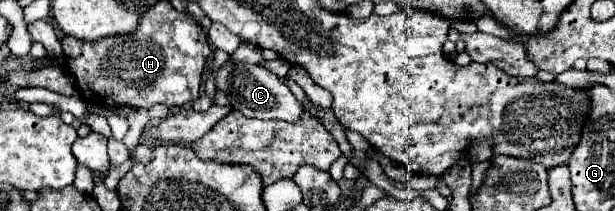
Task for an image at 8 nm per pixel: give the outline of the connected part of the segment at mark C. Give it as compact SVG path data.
M231 59L219 67L215 73L215 87L217 91L223 91L231 103L233 109L241 111L245 117L255 119L283 119L283 121L297 121L303 115L303 107L293 97L287 83L271 73L263 65L253 63L233 63Z

